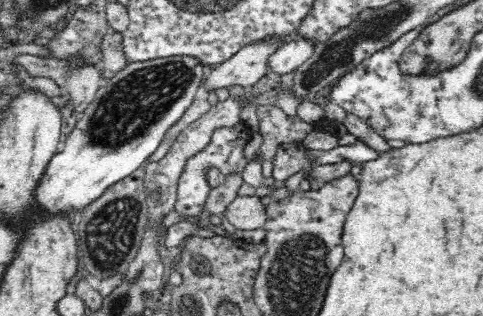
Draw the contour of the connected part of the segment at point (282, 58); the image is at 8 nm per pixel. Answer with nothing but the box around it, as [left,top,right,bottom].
[269,37,315,75]

